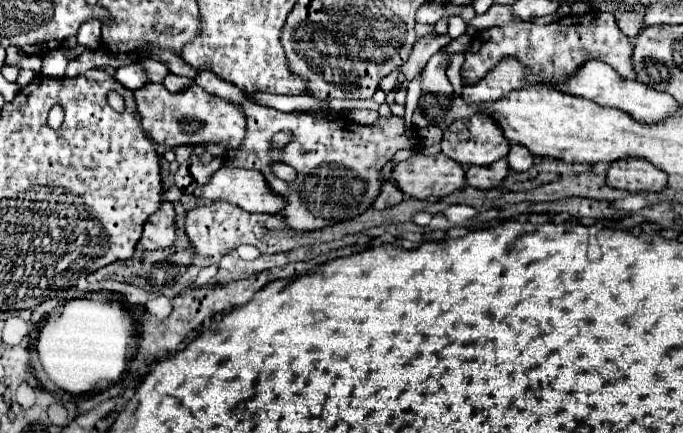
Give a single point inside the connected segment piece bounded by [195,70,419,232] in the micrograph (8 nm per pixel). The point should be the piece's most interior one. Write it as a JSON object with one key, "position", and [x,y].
{"position":[338,162]}

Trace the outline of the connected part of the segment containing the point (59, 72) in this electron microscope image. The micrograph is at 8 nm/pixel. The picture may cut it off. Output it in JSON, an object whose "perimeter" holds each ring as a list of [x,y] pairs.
{"perimeter":[[[61,46],[61,48],[57,48],[57,52],[49,52],[49,56],[43,58],[41,74],[49,76],[49,78],[63,78],[69,60],[71,58],[67,56],[67,46]]]}

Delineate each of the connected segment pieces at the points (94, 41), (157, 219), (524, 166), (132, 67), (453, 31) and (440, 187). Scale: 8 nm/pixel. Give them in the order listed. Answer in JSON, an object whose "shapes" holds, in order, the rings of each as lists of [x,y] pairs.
{"shapes":[[[[93,18],[93,20],[87,20],[85,24],[81,24],[79,34],[77,34],[77,42],[81,46],[99,48],[101,46],[101,22],[97,18]]],[[[163,202],[161,208],[149,216],[143,228],[143,236],[139,240],[139,248],[143,250],[159,250],[167,248],[175,242],[175,222],[173,222],[173,204]]],[[[511,146],[509,150],[509,166],[517,172],[523,172],[523,170],[529,170],[533,166],[533,160],[531,160],[531,152],[525,148],[525,146]]],[[[127,64],[127,66],[119,66],[115,70],[115,80],[119,80],[125,88],[129,90],[137,90],[141,88],[143,84],[147,84],[147,78],[145,78],[145,72],[141,68],[141,64]]],[[[449,16],[447,18],[447,36],[449,38],[455,40],[465,32],[467,32],[467,22],[463,18],[459,18],[459,16]]],[[[443,152],[437,156],[413,154],[409,160],[395,166],[393,182],[413,198],[441,198],[465,186],[465,168]]]]}

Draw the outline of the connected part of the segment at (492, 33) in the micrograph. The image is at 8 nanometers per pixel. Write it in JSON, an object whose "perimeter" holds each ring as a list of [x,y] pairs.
{"perimeter":[[[587,12],[583,16],[567,16],[567,20],[551,24],[535,22],[511,22],[505,26],[493,26],[477,32],[473,36],[469,50],[465,52],[465,62],[461,66],[461,76],[465,82],[477,82],[483,78],[503,56],[515,56],[531,68],[539,82],[557,82],[559,78],[569,76],[589,58],[605,60],[613,66],[623,78],[635,78],[631,64],[629,38],[619,30],[615,16],[609,12]]]}

